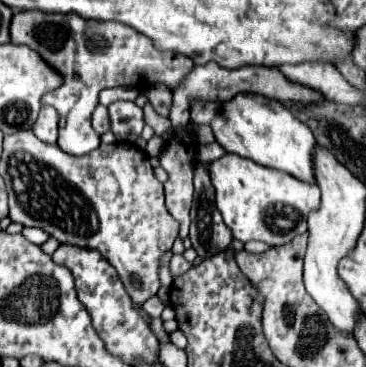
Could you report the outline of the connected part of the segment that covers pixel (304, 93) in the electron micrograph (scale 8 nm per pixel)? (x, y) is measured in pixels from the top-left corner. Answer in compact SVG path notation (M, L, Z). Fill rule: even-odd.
M215 63L203 65L203 67L193 67L193 71L183 79L183 83L179 87L173 89L173 105L171 105L171 115L169 119L173 121L173 129L185 127L189 123L189 103L191 99L209 99L209 101L229 101L231 97L235 97L237 93L259 93L265 95L269 99L277 99L277 101L289 101L295 105L311 105L311 101L325 101L323 93L305 87L301 83L295 83L291 79L287 79L279 69L275 67L239 67L239 69L223 69Z

